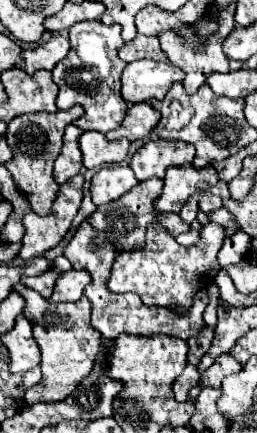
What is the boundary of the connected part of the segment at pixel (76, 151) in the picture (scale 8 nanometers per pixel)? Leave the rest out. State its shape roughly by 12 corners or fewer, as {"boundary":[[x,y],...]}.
{"boundary":[[70,124],[62,152],[54,162],[54,178],[64,184],[82,168],[78,148],[82,130]]}

